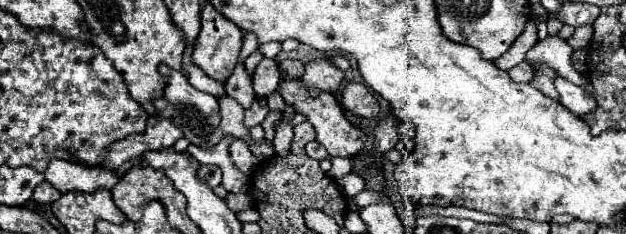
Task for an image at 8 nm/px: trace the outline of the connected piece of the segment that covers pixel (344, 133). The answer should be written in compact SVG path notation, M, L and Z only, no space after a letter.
M280 80L278 92L284 96L286 102L292 102L300 114L306 114L308 122L316 130L316 142L320 142L328 150L330 156L346 156L346 158L350 158L350 156L358 154L364 148L364 134L346 120L344 110L340 108L340 104L336 102L336 98L332 94L322 92L316 98L308 98L306 88L298 80Z

